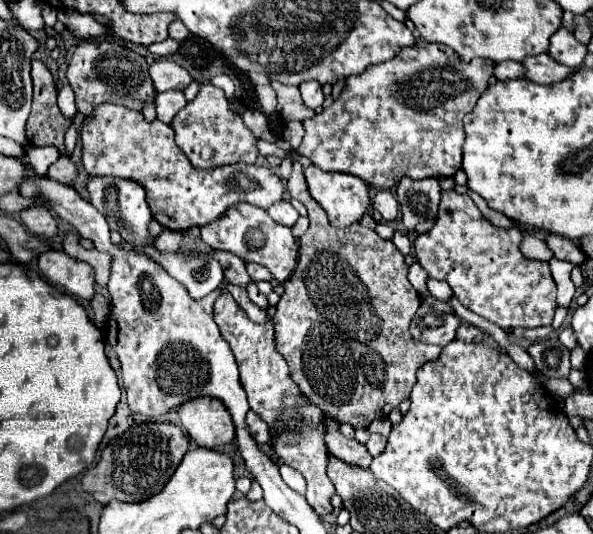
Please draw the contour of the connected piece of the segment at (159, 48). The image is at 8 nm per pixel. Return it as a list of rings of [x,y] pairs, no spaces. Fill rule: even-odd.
[[[168,37],[166,41],[162,41],[162,43],[154,43],[152,47],[148,47],[148,51],[150,53],[154,53],[154,55],[160,55],[160,57],[168,57],[168,55],[172,55],[172,53],[176,53],[178,51],[178,41],[174,41],[172,37]]]

